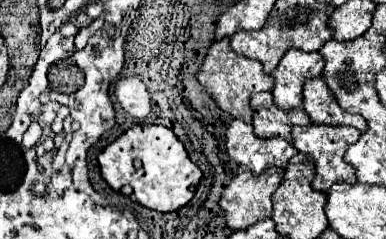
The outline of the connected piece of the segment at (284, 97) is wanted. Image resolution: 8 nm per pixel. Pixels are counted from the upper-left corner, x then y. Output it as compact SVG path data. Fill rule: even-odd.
M290 49L272 73L272 77L276 79L272 89L274 103L284 111L300 107L304 79L318 77L322 71L324 71L324 59L318 51L308 53L302 49Z

